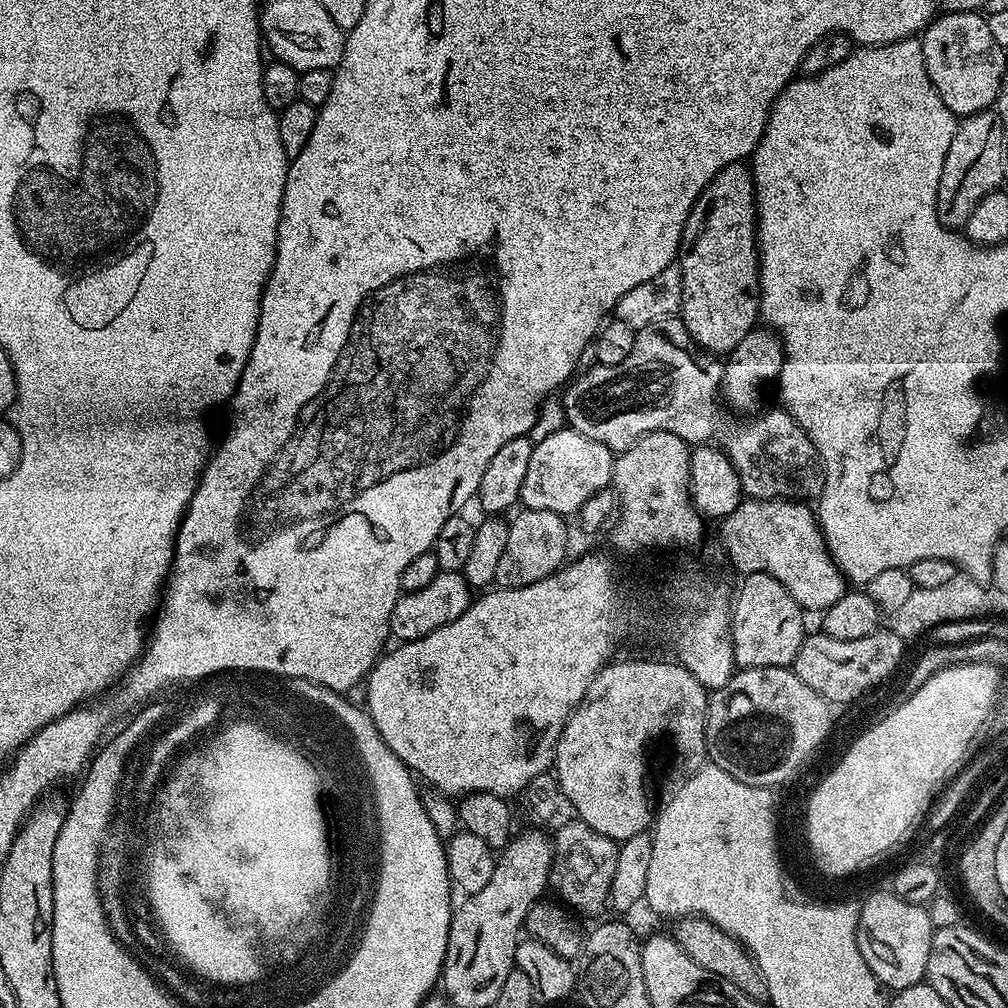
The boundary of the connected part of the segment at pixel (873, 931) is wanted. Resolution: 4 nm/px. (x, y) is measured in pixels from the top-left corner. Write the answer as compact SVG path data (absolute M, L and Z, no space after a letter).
M891 890L876 892L859 905L858 950L866 958L866 966L888 990L909 988L925 979L930 958L933 927L927 907L898 898Z

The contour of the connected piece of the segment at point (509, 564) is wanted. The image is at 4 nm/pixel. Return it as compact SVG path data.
M524 508L516 517L508 520L510 534L506 537L506 550L498 562L495 583L501 588L521 588L534 582L542 582L562 567L568 552L568 528L565 517L550 510Z

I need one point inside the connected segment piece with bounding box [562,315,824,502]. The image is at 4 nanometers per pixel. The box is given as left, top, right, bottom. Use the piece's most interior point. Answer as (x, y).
(670, 384)

